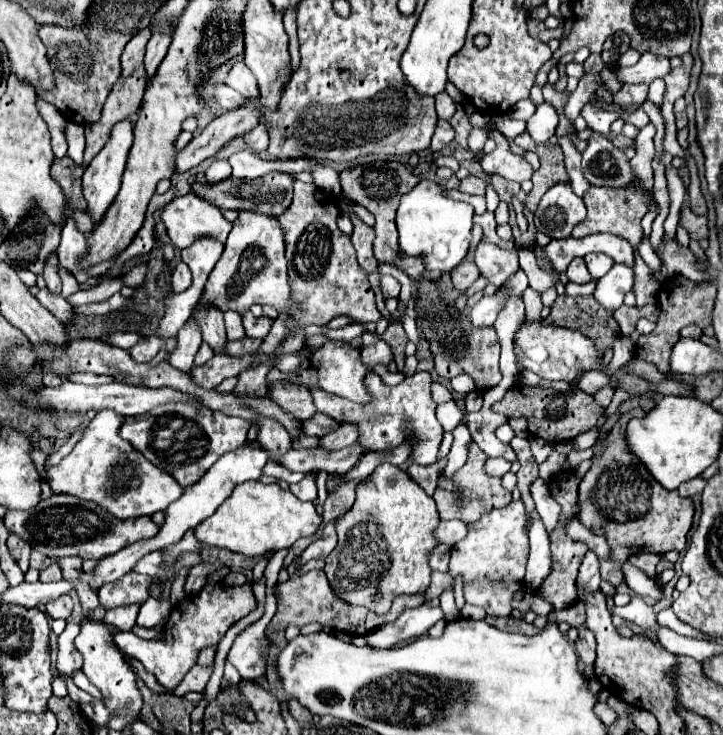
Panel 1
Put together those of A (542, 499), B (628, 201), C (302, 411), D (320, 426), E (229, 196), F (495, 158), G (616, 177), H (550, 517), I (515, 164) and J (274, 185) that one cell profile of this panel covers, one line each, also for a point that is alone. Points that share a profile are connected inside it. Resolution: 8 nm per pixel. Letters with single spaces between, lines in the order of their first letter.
A H
B
C
D
E J
F I
G

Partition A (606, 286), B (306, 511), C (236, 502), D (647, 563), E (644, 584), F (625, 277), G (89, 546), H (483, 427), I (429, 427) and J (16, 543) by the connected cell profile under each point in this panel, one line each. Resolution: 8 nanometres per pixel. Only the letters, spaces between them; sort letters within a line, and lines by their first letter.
A F
B C
D
E
G
H
I
J

